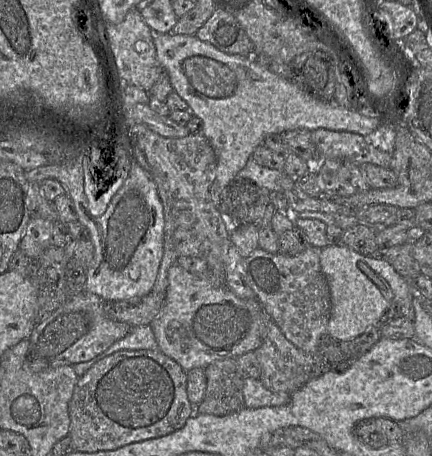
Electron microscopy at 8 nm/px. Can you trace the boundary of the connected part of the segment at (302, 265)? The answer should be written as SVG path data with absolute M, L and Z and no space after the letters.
M309 245L301 253L288 256L269 253L258 247L243 259L247 282L257 300L286 339L305 353L316 351L320 339L328 335L331 297L320 266L321 249Z

